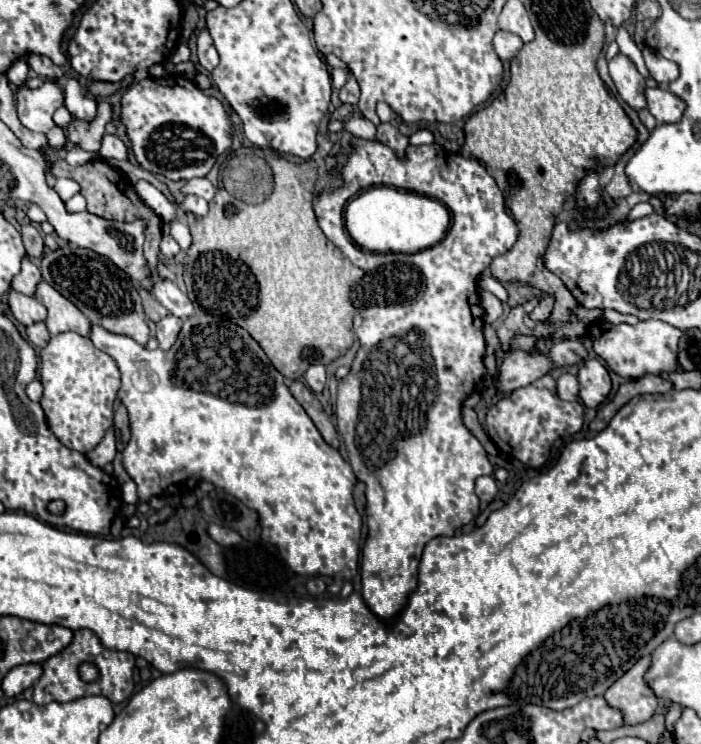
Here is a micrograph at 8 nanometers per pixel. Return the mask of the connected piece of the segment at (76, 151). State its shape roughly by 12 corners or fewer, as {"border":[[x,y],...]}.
{"border":[[72,148],[66,154],[70,166],[82,166],[94,158],[92,152]]}

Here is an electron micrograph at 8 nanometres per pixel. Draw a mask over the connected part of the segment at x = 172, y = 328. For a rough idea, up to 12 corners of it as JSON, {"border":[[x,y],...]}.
{"border":[[168,314],[156,324],[160,350],[170,350],[182,322]]}

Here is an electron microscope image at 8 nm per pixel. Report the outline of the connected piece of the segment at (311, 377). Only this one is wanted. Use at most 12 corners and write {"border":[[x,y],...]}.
{"border":[[312,364],[306,384],[318,394],[326,384],[326,366]]}

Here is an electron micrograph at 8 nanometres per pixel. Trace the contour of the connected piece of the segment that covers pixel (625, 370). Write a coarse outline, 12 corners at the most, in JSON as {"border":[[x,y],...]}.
{"border":[[588,326],[594,352],[624,378],[676,370],[680,330]]}

